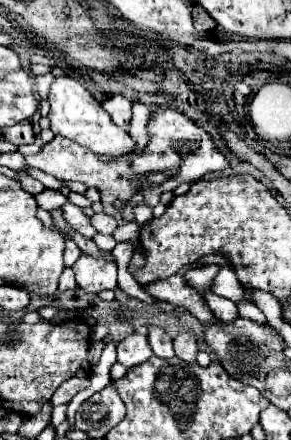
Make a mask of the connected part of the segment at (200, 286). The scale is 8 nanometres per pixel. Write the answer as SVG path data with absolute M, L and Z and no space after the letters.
M207 265L203 269L193 269L193 271L187 271L185 277L189 279L189 283L199 291L199 293L205 293L205 291L211 291L211 279L217 275L219 267L217 265Z

